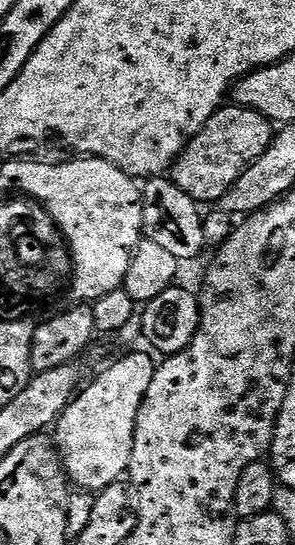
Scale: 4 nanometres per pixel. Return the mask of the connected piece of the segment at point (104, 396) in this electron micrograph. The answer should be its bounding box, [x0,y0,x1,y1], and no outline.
[52,352,156,495]

